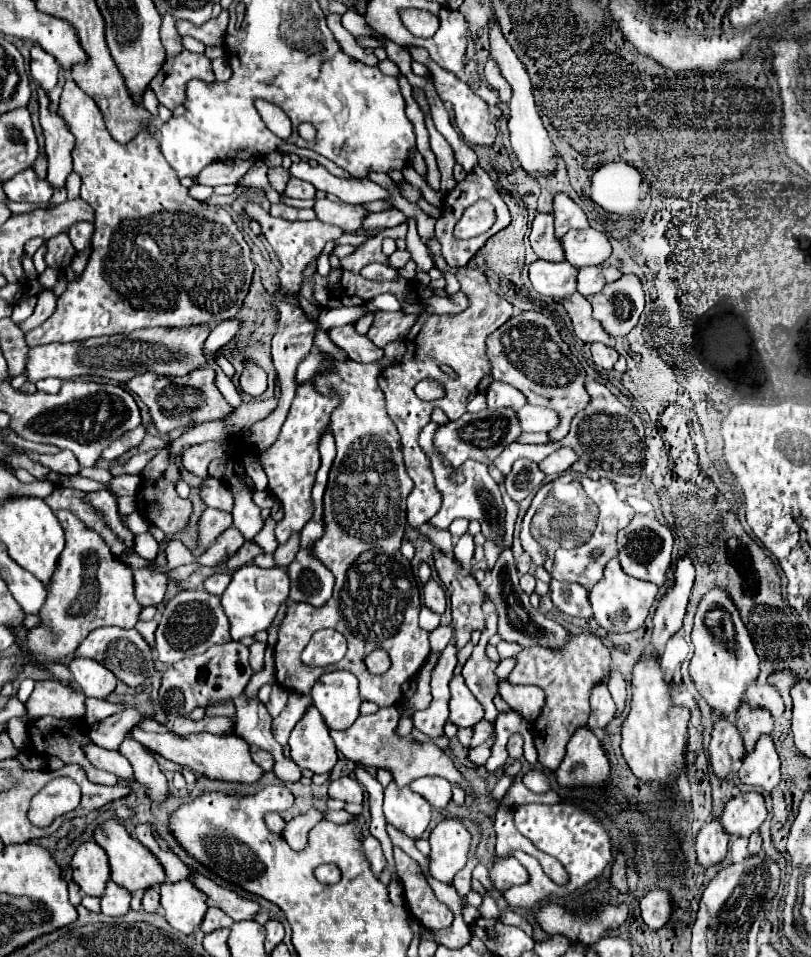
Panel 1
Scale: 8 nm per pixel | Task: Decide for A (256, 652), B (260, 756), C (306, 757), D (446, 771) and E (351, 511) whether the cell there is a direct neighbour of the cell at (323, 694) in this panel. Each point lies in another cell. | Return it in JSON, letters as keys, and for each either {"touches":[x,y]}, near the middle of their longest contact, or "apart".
{"A":"apart","B":"apart","C":{"touches":[321,716]},"D":{"touches":[347,727]},"E":{"touches":[341,670]}}

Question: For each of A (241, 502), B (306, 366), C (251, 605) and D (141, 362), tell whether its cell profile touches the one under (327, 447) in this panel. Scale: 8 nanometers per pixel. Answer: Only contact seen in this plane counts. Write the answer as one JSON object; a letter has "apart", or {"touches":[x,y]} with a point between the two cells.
{"A":"apart","B":"apart","C":{"touches":[289,585]},"D":"apart"}

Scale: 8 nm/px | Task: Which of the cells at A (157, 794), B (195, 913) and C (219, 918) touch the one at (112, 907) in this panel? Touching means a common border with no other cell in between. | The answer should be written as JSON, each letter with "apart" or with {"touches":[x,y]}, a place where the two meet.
{"A":"apart","B":"apart","C":"apart"}

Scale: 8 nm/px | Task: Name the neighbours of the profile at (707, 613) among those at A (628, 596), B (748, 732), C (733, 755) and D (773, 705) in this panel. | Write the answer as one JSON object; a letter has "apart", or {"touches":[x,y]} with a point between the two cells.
{"A":"apart","B":{"touches":[738,708]},"C":{"touches":[724,716]},"D":{"touches":[746,689]}}

